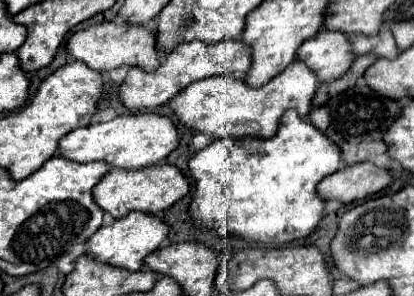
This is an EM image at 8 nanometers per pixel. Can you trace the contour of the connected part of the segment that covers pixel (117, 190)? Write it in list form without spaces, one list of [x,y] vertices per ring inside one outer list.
[[[160,163],[160,165],[144,167],[140,171],[110,169],[100,179],[100,183],[94,187],[92,193],[94,193],[94,201],[98,203],[98,207],[116,219],[116,217],[128,215],[130,211],[142,211],[148,215],[158,215],[158,213],[170,209],[176,201],[180,201],[188,193],[188,189],[190,189],[190,183],[178,167]]]

